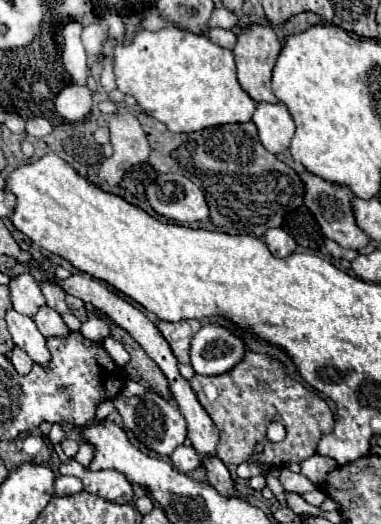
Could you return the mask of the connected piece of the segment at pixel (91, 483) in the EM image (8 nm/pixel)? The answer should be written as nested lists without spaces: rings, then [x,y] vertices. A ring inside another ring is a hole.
[[[74,459],[60,465],[62,475],[74,475],[82,479],[84,491],[94,493],[106,501],[112,503],[130,503],[134,499],[134,491],[130,481],[122,475],[116,473],[116,469],[106,469],[106,471],[86,471],[82,465],[78,465]]]

